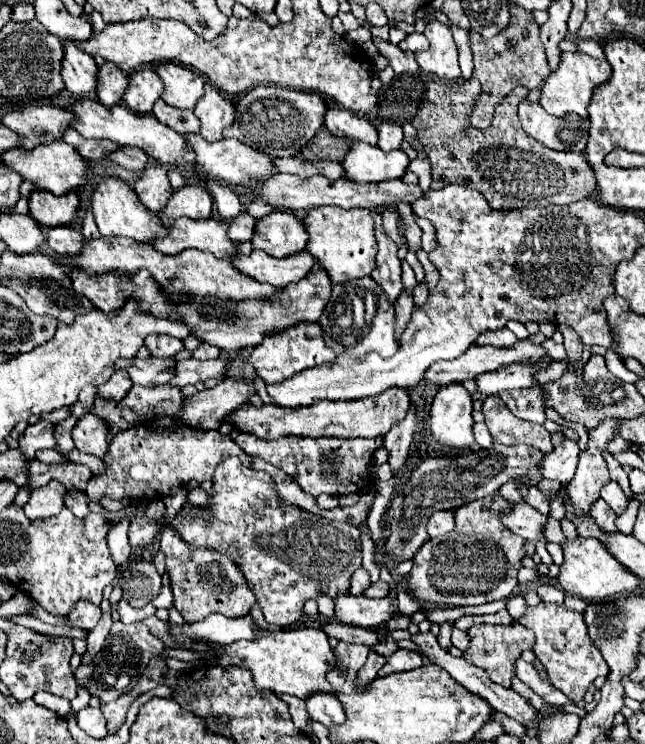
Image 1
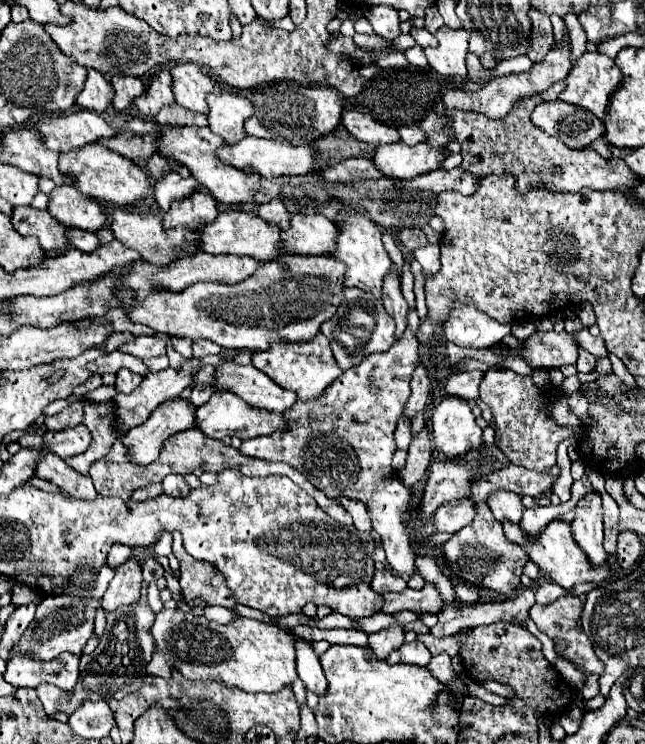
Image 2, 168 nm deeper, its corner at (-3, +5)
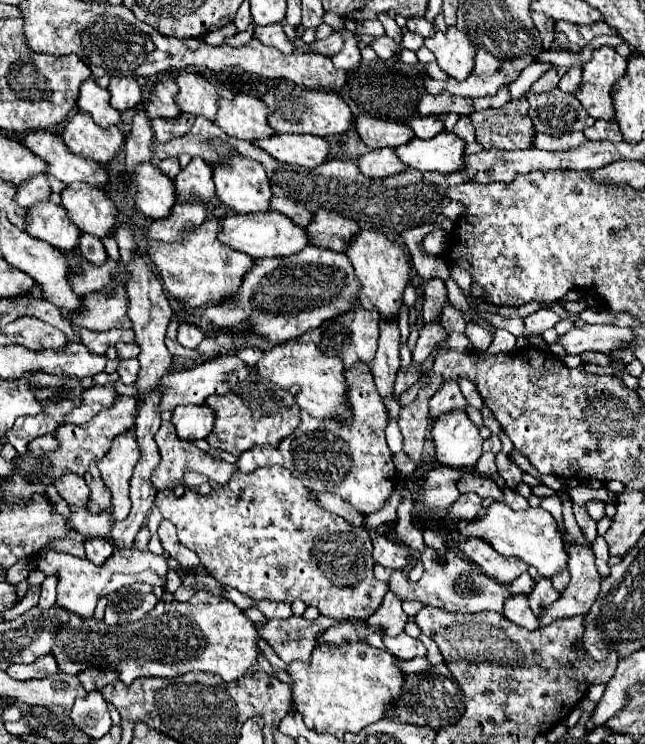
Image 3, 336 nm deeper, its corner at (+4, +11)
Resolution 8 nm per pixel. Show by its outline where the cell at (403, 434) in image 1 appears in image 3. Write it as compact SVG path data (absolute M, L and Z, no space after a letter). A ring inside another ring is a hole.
M426 324L420 330L420 338L412 352L412 366L420 366L430 356L430 352L436 348L436 344L440 340L444 340L446 336L448 336L448 332L444 332L438 324Z

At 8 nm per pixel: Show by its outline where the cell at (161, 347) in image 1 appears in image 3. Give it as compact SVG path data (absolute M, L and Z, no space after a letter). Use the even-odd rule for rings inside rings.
M72 328L76 334L80 334L82 344L94 352L94 354L104 354L110 346L116 346L118 342L134 342L134 330L108 330L108 332L90 332L84 328Z

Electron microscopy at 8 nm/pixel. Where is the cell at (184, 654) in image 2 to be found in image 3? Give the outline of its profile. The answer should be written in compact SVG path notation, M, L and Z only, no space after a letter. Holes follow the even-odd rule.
M198 590L188 602L158 602L156 608L144 616L138 622L128 622L120 626L106 626L98 620L80 620L74 614L70 614L70 622L58 630L56 644L52 648L52 654L58 662L60 672L64 674L78 674L92 666L116 666L120 670L120 680L124 684L130 684L132 680L140 676L160 676L160 678L176 678L180 674L202 670L212 672L224 678L226 682L240 680L240 676L246 676L248 670L258 666L258 656L262 650L258 648L260 634L258 626L250 622L244 612L230 600L218 600L216 596Z

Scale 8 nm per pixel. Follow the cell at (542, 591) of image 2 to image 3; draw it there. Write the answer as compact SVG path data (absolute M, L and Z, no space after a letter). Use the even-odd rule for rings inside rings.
M540 578L536 582L536 588L532 588L532 596L528 596L528 604L530 604L532 612L536 616L540 616L540 612L544 612L544 608L548 608L558 598L560 598L560 594L552 588L550 580L548 578Z

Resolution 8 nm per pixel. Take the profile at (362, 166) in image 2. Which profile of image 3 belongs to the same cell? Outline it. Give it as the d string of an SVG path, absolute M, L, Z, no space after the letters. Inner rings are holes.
M392 148L370 150L356 160L356 166L358 166L360 174L364 174L368 178L386 178L386 176L392 176L392 174L408 168L406 164L402 164L398 160L398 156L394 154Z

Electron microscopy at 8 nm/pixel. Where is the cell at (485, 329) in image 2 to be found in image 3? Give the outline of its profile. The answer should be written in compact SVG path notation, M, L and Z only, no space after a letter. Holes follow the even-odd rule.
M440 278L428 280L426 288L424 288L424 306L422 306L424 322L436 322L438 316L442 314L442 308L446 302L448 302L446 284Z

